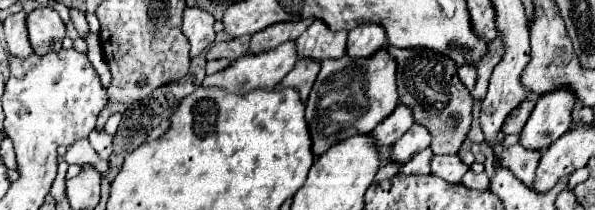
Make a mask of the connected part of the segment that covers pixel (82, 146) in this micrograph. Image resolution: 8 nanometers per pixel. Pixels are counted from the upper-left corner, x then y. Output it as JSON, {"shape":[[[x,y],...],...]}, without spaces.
{"shape":[[[81,139],[77,143],[73,143],[67,153],[65,153],[65,161],[71,165],[71,163],[79,163],[79,165],[85,165],[85,163],[91,163],[102,174],[107,176],[109,174],[109,164],[106,161],[102,161],[97,157],[97,153],[93,151],[93,147],[89,145],[87,139]]]}

